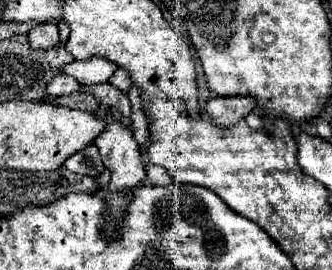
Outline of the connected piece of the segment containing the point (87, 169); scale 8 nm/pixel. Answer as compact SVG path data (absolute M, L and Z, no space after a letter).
M92 145L80 153L76 153L76 157L70 157L64 167L72 173L80 173L80 175L88 175L88 177L100 177L104 171L104 165L100 161L100 153L98 149Z

